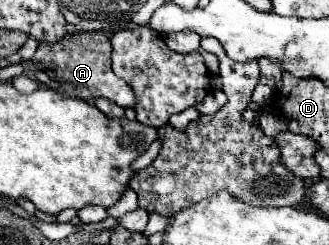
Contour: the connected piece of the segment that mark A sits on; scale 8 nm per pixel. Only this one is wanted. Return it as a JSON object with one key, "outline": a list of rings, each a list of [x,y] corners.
{"outline":[[[76,32],[66,34],[62,40],[50,44],[42,42],[32,58],[34,66],[46,72],[54,82],[60,84],[64,94],[74,98],[108,98],[122,108],[134,108],[134,92],[124,84],[124,80],[116,78],[110,68],[110,40],[104,32]]]}

